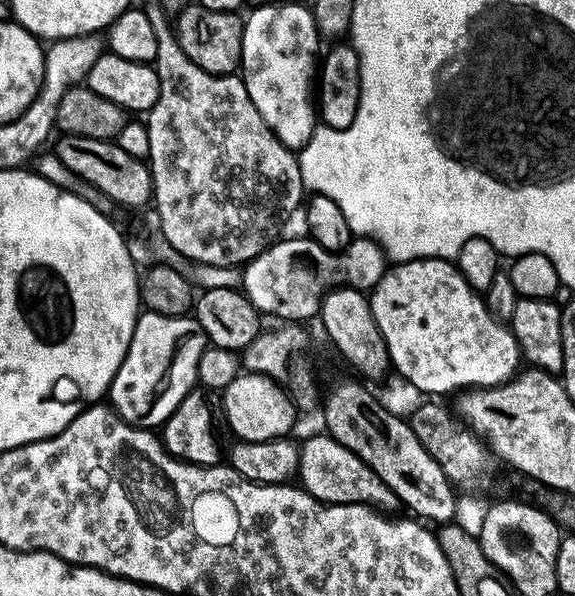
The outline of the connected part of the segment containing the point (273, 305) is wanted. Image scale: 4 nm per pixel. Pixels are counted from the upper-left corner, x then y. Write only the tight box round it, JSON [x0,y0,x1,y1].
[241,235,387,323]

